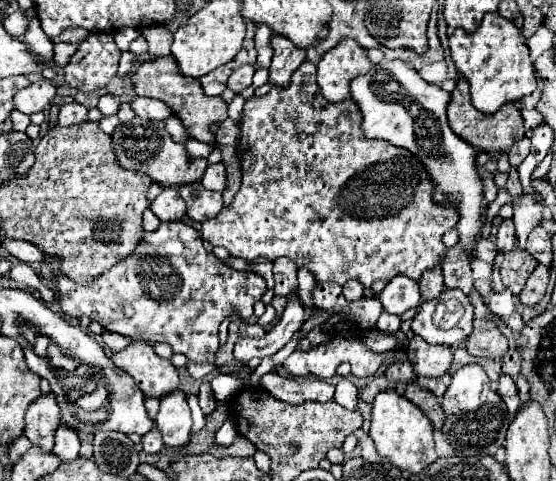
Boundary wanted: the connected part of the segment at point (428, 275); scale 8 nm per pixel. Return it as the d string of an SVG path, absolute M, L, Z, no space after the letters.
M429 270L429 272L425 272L425 274L421 276L419 288L421 288L423 300L433 300L433 298L437 298L437 296L445 290L443 272L441 272L441 270Z

